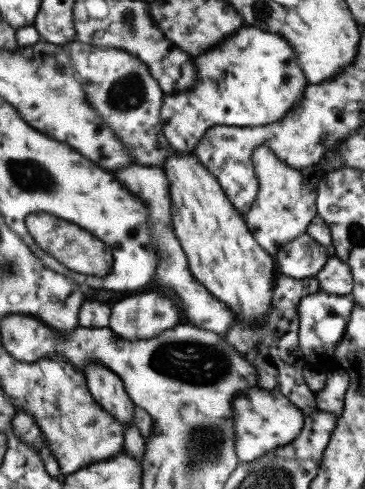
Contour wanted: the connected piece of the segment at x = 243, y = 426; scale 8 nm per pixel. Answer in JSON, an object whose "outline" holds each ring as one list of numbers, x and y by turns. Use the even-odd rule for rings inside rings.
{"outline":[[255,386,249,394,247,392,249,390,237,400,237,452,241,452,237,455,242,462,254,462,276,448,292,444,304,432,306,416,279,391,261,390,261,386]]}

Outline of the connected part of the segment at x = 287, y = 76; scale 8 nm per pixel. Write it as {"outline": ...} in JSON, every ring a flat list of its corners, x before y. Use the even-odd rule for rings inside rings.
{"outline":[[241,28,229,44,199,56,195,64,201,82,195,84,195,90,181,92,179,98,166,99,162,108,165,136,172,150,179,153,195,152,211,127,255,127,279,122,305,98,305,71,297,62,293,46,261,28]]}

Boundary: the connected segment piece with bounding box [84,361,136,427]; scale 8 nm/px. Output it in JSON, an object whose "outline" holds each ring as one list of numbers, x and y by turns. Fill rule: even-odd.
{"outline":[[99,361,89,363,84,373,96,401,116,416,124,427,133,425,136,405,132,402,123,379,113,369,109,369]]}

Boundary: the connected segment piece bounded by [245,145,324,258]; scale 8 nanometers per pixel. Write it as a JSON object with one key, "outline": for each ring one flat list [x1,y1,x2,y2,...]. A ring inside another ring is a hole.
{"outline":[[261,145,253,151,253,164,261,188,258,198,253,202,245,219,257,242,275,258,283,245,306,232,309,221,317,214,318,182,324,173,315,170,313,166,304,167,303,170,293,168,285,161,281,161,277,153,267,145]]}

